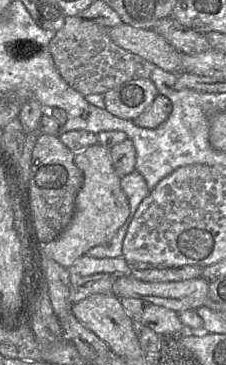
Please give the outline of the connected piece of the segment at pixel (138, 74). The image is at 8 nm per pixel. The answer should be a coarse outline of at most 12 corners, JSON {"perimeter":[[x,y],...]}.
{"perimeter":[[66,16],[48,49],[83,96],[103,95],[156,66],[103,26]]}

